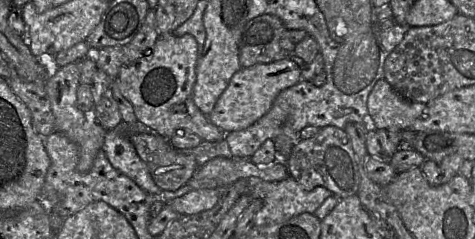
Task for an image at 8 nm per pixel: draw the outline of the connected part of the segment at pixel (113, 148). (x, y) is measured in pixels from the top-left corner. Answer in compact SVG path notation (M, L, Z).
M121 122L113 130L106 132L99 152L105 154L114 169L134 181L143 191L159 195L163 190L156 186L146 164L139 158L130 141L132 134L139 133L152 132L138 122L132 125Z

